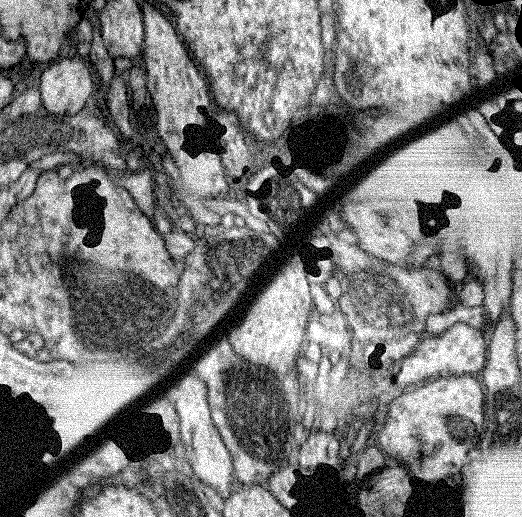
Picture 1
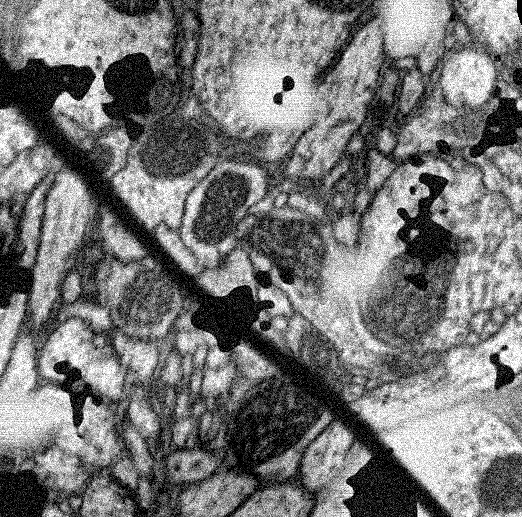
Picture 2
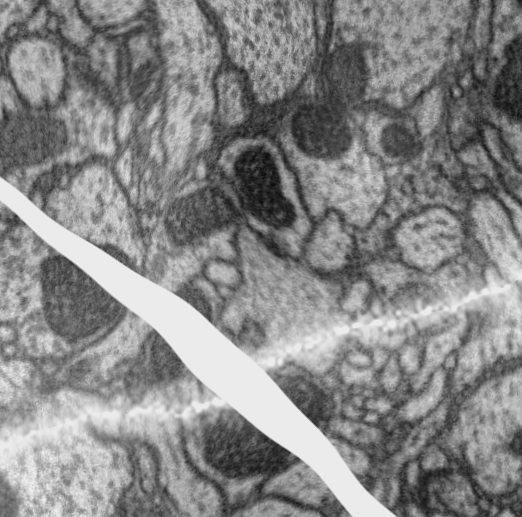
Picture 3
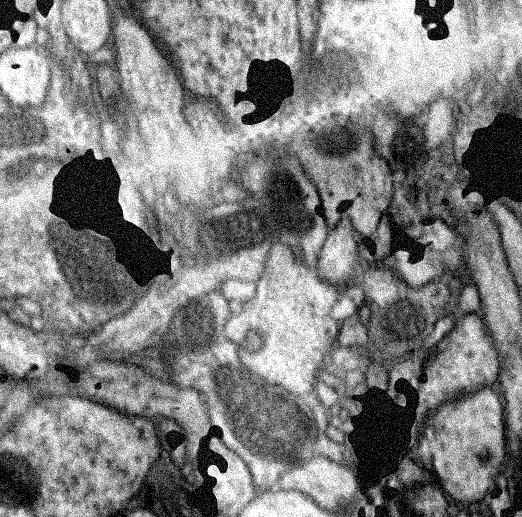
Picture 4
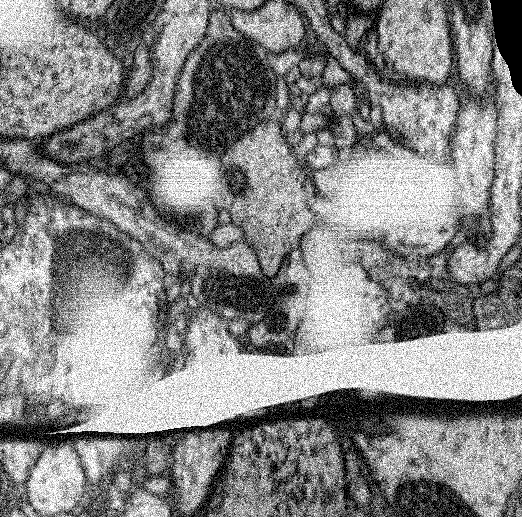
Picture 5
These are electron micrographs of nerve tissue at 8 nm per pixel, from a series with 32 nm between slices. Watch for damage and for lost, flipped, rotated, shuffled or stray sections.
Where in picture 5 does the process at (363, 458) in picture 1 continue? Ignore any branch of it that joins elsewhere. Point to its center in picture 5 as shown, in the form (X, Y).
(357, 24)

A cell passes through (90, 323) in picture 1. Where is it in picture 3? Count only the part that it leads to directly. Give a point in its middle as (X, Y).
(68, 271)

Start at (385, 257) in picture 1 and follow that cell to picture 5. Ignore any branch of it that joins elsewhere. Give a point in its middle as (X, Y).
(415, 230)

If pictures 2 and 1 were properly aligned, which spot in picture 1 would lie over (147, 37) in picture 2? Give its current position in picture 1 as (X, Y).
(360, 16)

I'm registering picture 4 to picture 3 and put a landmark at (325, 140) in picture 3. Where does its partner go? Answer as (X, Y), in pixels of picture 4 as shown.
(337, 139)

